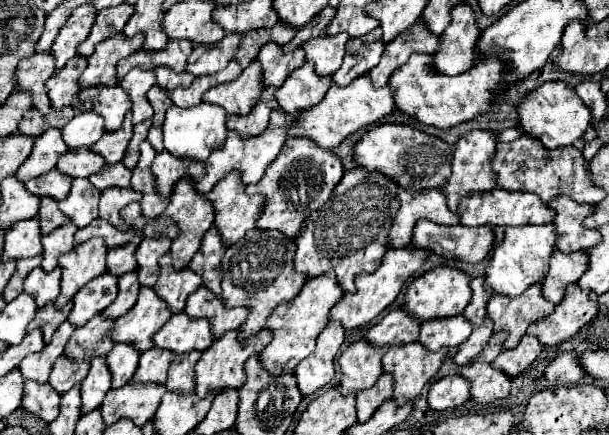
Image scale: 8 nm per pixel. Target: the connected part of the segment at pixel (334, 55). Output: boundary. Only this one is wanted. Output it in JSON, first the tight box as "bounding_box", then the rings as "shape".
{"bounding_box":[302,33,350,75],"shape":[[[340,33],[338,37],[322,35],[322,37],[316,37],[314,41],[306,41],[306,45],[302,45],[306,53],[306,61],[312,61],[316,65],[316,73],[334,75],[342,65],[348,39],[350,37]]]}

